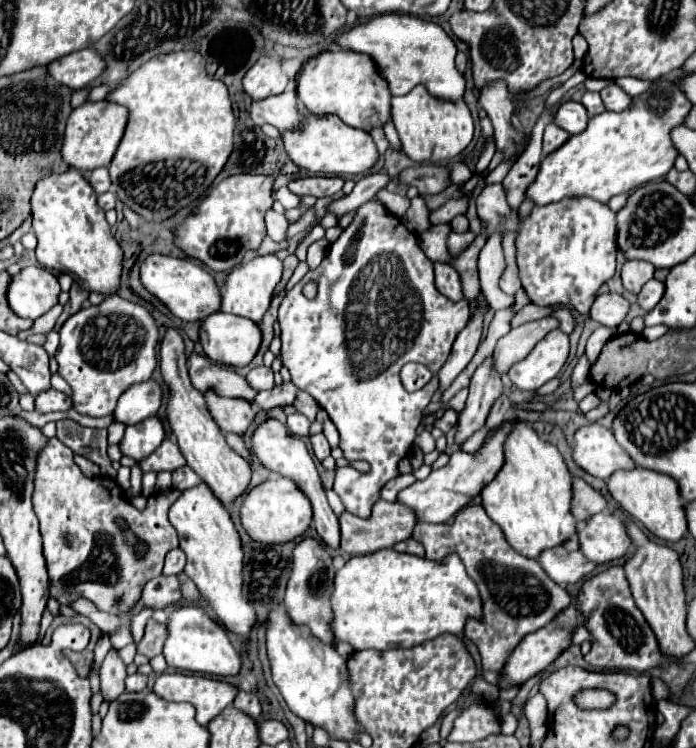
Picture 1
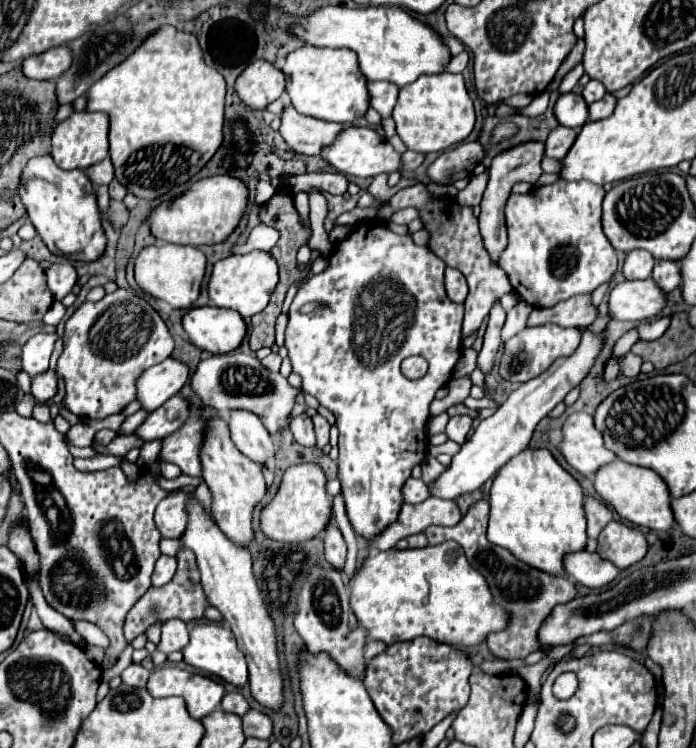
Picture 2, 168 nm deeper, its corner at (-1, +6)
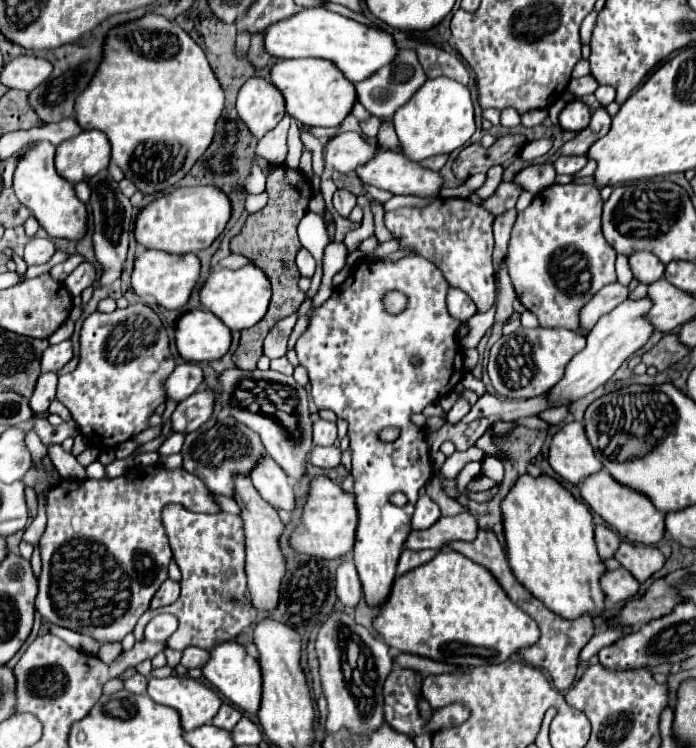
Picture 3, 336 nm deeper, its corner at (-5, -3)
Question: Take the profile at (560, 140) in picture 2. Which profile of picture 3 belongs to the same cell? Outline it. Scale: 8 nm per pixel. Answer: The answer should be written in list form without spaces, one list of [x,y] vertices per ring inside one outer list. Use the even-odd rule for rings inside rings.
[[[566,156],[566,158],[558,158],[554,168],[558,174],[576,174],[586,166],[586,162],[588,162],[586,156]]]

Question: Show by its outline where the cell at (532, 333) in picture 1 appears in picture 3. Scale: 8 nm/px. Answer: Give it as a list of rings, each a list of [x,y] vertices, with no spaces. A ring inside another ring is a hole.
[[[614,282],[614,284],[608,284],[604,286],[584,308],[582,308],[582,314],[580,314],[580,322],[582,322],[582,328],[592,328],[600,316],[608,314],[610,310],[614,310],[620,302],[624,302],[628,298],[630,290],[628,286],[620,284],[620,282]]]

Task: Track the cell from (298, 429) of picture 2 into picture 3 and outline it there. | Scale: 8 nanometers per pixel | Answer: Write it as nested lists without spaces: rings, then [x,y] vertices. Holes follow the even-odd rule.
[[[316,446],[314,448],[314,454],[310,454],[312,458],[312,464],[318,466],[318,468],[324,468],[324,470],[330,470],[330,468],[338,468],[342,462],[342,450],[340,446],[328,446],[328,448],[322,448],[322,446]]]

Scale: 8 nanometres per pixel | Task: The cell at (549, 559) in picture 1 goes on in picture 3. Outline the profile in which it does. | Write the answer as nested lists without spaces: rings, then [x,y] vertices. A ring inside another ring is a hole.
[[[618,568],[618,570],[610,570],[608,574],[604,574],[602,582],[602,590],[606,594],[606,598],[610,602],[628,602],[636,596],[640,584],[638,580],[626,572],[626,568]]]

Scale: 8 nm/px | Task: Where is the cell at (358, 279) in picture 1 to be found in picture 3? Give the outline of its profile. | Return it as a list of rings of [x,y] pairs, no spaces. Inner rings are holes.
[[[406,256],[398,262],[378,260],[378,262],[362,262],[346,282],[332,292],[332,296],[314,310],[308,330],[296,342],[296,354],[302,366],[306,366],[312,384],[312,400],[318,408],[328,408],[336,412],[336,416],[348,420],[348,436],[352,448],[352,476],[356,480],[354,494],[358,506],[358,532],[354,544],[354,562],[364,588],[366,604],[372,608],[380,608],[386,602],[386,594],[390,594],[396,564],[404,550],[404,542],[410,534],[410,518],[414,512],[414,502],[418,498],[418,490],[426,486],[432,478],[432,458],[430,448],[426,444],[426,434],[412,422],[412,414],[422,412],[424,406],[438,402],[442,396],[454,390],[454,386],[464,376],[464,358],[458,346],[456,330],[458,320],[450,318],[446,308],[446,280],[442,272],[426,258]],[[388,290],[400,290],[408,296],[408,308],[398,314],[386,314],[382,296]],[[412,358],[420,358],[420,366],[412,366]],[[386,426],[398,426],[400,438],[392,444],[380,442],[378,432]],[[394,492],[404,492],[408,496],[408,504],[398,508],[390,504],[390,496]]]

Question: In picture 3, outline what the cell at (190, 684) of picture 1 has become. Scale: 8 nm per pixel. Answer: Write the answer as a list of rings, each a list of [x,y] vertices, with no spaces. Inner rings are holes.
[[[186,676],[150,678],[146,694],[158,704],[178,710],[184,732],[210,724],[218,706],[222,704],[214,690]]]

